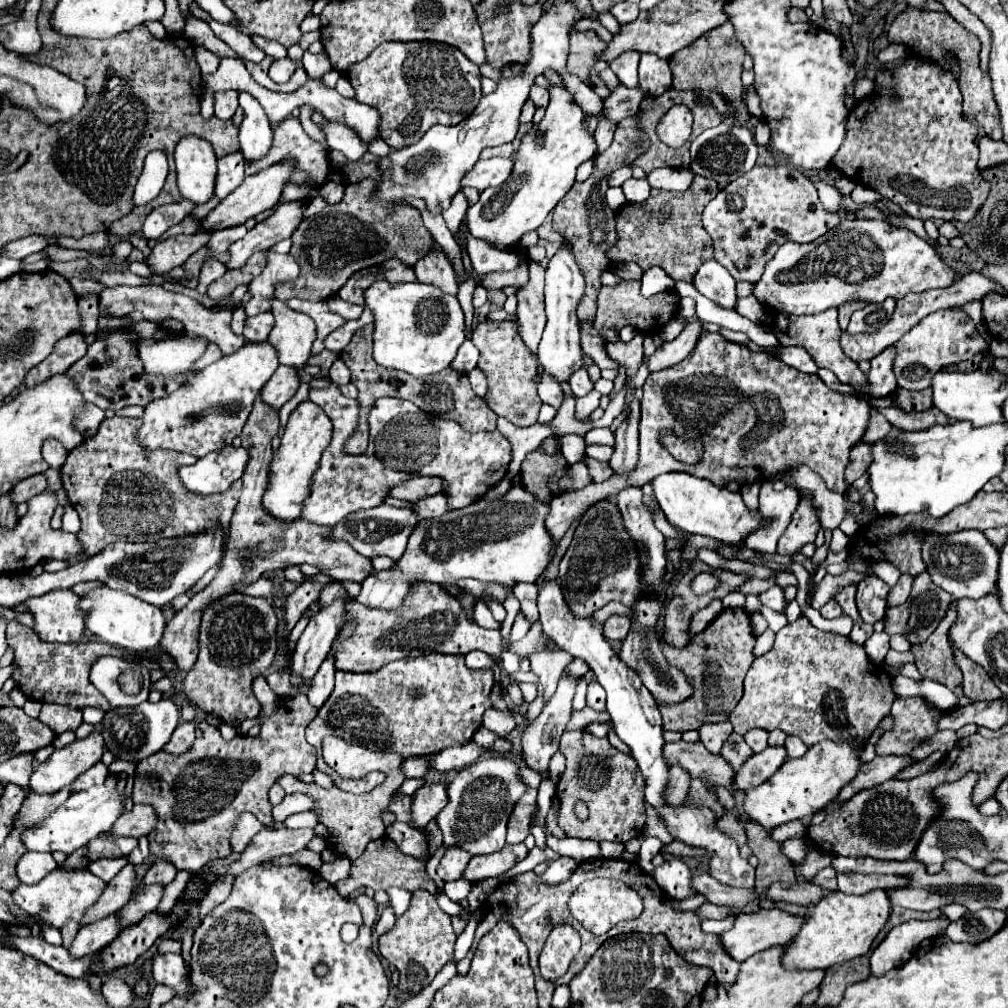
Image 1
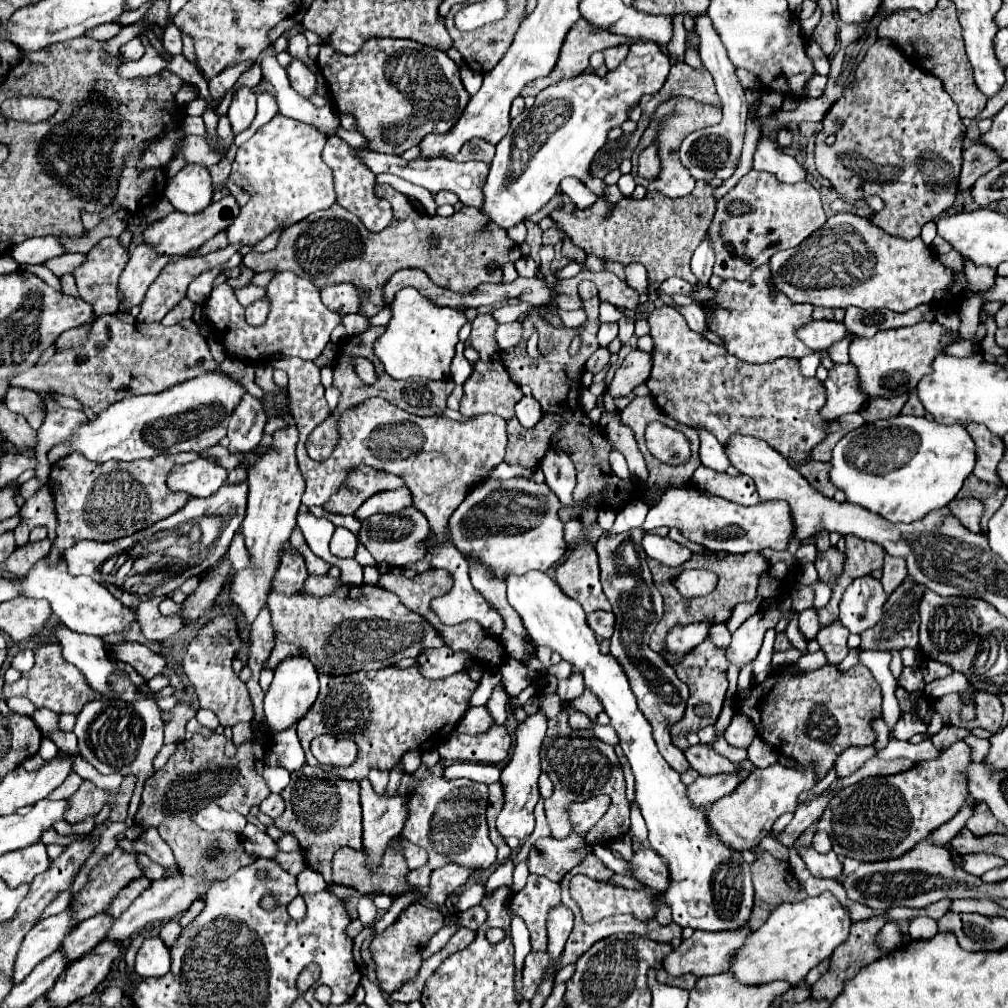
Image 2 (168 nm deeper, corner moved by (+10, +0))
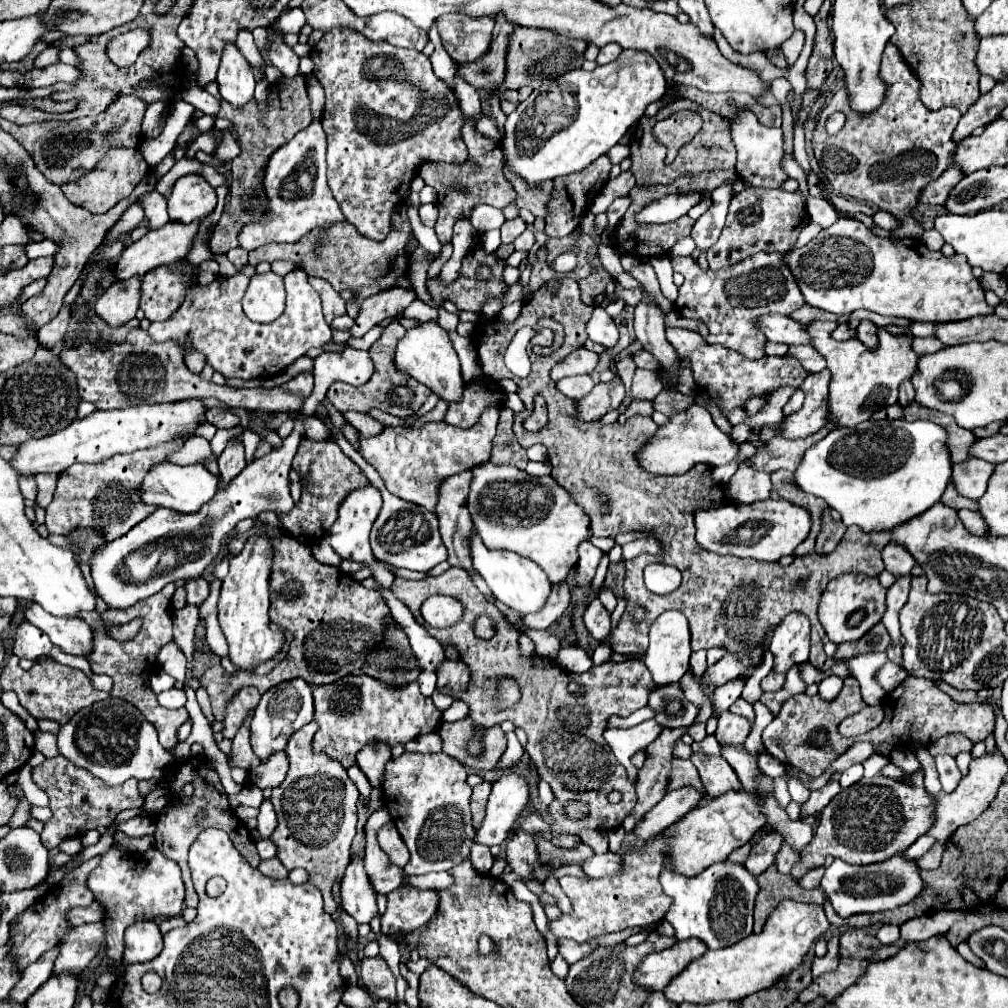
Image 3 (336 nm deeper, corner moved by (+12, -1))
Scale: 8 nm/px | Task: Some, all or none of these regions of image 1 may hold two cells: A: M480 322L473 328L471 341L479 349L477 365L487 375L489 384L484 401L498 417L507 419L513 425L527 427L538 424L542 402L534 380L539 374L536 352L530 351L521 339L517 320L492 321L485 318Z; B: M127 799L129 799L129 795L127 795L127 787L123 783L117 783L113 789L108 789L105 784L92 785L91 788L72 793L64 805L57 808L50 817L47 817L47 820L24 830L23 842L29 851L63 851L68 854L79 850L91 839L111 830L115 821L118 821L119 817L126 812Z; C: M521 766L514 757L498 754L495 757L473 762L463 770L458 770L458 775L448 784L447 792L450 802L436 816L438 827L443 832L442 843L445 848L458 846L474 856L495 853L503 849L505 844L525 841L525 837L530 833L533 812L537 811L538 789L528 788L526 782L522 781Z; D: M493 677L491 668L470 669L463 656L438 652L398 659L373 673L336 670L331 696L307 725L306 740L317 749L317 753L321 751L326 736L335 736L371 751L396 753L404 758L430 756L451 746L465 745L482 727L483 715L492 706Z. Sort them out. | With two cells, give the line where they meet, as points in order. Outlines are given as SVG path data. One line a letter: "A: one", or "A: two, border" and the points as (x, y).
A: one
B: one
C: two, border (527, 787), (510, 812), (506, 826), (506, 843)
D: one

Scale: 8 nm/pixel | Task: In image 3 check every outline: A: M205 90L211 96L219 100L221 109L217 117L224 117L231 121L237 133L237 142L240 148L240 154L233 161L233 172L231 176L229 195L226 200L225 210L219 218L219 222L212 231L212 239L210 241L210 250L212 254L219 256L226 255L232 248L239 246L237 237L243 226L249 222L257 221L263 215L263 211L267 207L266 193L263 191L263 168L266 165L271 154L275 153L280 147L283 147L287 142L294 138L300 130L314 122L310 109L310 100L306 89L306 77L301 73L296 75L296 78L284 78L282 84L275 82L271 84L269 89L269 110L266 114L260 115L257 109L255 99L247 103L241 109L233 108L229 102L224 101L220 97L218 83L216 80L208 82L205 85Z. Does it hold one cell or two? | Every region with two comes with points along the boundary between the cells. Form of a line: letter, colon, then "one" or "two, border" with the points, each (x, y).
A: one

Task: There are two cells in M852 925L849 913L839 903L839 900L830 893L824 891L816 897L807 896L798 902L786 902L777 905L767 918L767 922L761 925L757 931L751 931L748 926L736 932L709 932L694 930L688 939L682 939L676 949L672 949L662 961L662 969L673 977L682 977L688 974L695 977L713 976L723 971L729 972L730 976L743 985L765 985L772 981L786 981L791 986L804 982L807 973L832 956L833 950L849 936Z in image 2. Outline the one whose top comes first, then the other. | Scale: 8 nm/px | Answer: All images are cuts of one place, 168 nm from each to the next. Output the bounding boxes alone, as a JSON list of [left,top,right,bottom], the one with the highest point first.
[[725,891,851,986],[662,926,751,977]]

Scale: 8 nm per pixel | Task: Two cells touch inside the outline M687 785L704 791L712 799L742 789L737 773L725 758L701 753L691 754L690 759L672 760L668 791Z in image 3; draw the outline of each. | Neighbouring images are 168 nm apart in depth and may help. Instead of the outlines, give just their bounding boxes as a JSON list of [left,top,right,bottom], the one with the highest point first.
[[690,754,740,798],[668,758,703,791]]

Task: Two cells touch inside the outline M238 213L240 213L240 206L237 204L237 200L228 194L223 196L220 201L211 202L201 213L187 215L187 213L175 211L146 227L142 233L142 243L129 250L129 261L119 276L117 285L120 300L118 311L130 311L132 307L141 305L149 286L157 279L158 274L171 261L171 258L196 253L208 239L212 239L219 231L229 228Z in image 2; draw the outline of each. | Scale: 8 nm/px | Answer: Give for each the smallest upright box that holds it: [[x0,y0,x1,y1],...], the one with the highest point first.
[[142,194,240,258],[117,243,171,311]]

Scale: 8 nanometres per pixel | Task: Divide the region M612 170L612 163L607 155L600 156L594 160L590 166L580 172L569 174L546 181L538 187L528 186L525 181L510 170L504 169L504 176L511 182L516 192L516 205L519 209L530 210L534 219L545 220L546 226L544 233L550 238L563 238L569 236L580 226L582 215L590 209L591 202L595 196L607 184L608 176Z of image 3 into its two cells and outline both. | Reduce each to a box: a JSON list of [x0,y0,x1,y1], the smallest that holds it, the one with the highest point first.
[[544,155,612,239],[504,169,554,219]]

